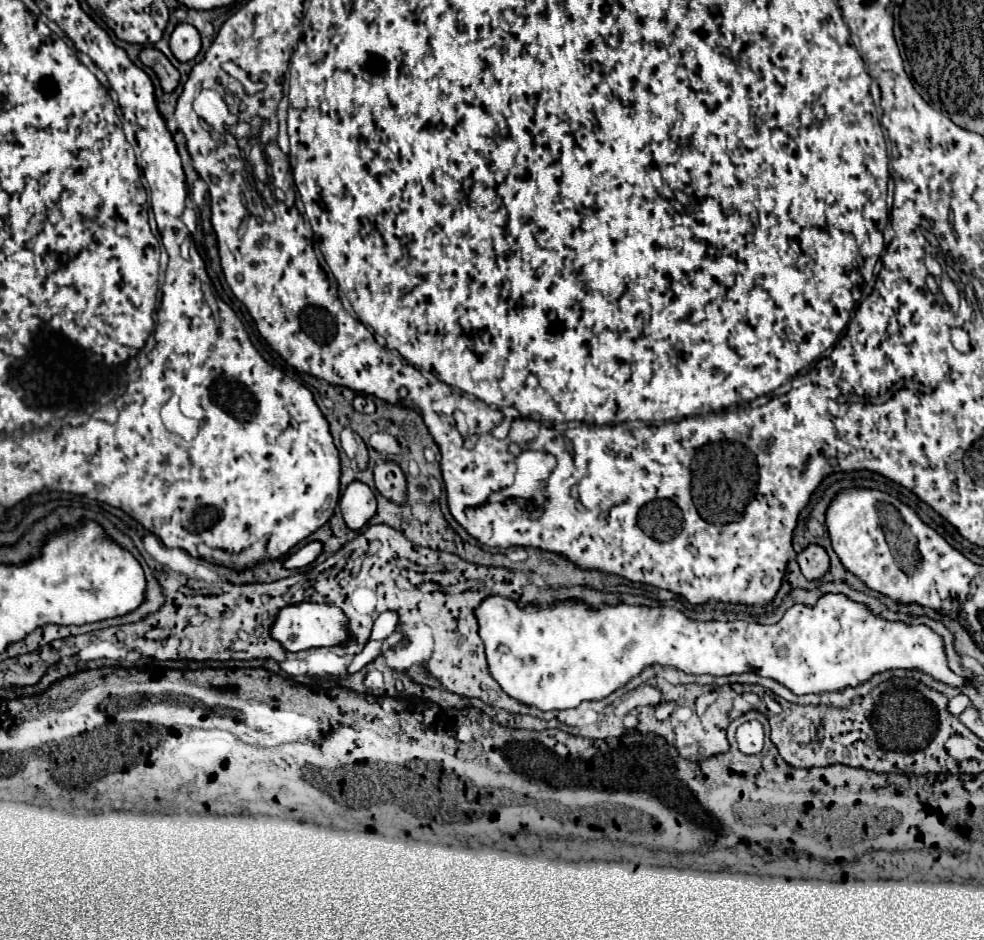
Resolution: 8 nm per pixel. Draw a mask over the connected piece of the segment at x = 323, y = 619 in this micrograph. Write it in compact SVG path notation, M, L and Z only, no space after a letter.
M303 602L301 606L283 608L275 618L271 634L289 652L301 652L301 650L319 648L319 646L333 646L333 644L341 644L347 640L347 618L335 606Z

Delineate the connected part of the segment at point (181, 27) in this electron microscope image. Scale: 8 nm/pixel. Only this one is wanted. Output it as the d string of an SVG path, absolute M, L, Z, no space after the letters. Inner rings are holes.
M177 24L177 28L171 34L169 46L179 62L193 60L201 50L201 38L197 28L191 24Z

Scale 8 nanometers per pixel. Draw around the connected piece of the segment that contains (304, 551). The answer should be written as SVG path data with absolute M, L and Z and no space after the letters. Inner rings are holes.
M309 542L297 552L283 559L283 567L286 569L300 569L309 566L311 562L315 562L319 558L321 552L323 552L323 544L321 542Z

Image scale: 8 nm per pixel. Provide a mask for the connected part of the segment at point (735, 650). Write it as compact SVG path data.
M825 594L815 608L807 608L807 606L793 606L791 610L785 612L785 616L781 618L779 624L773 626L761 626L761 624L753 624L753 622L695 622L685 618L679 610L673 608L647 608L647 606L629 606L629 604L619 604L615 608L607 606L601 610L593 610L583 602L563 602L557 606L549 606L549 604L539 604L539 606L527 606L527 608L519 608L513 600L509 598L501 598L501 596L489 596L479 610L475 612L477 620L479 620L479 634L483 638L485 644L485 652L487 652L487 660L489 660L489 670L491 676L501 684L501 688L515 700L521 700L523 704L529 706L537 706L541 710L569 710L569 708L577 708L583 700L601 700L605 696L609 696L611 692L615 692L617 688L625 686L631 678L635 678L645 666L649 664L663 664L663 666L675 666L687 674L715 674L715 676L727 676L727 674L741 674L747 670L755 670L761 676L773 678L777 682L781 682L783 686L787 686L791 692L795 694L817 694L817 692L827 692L827 690L841 690L845 686L857 686L865 680L869 680L873 674L883 672L883 670L891 670L891 668L917 668L923 670L927 674L931 674L933 678L949 684L949 686L963 686L965 680L959 678L957 674L953 674L947 666L945 660L945 652L943 652L943 642L941 638L929 630L927 626L907 626L907 624L899 624L899 622L887 622L883 618L873 616L863 604L851 602L847 596L843 594Z

